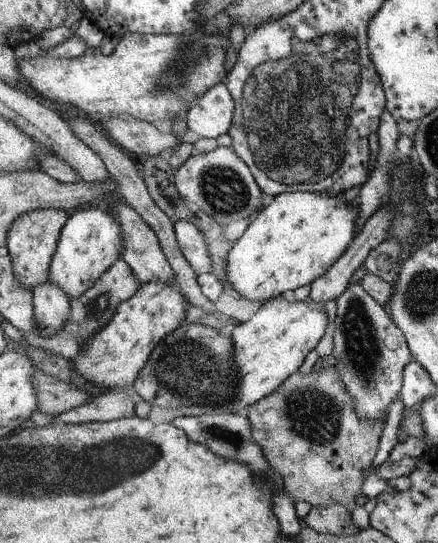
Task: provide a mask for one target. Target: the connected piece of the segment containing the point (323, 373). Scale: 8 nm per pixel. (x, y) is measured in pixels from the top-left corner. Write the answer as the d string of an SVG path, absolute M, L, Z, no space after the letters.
M325 364L319 371L312 370L307 372L307 374L303 374L300 371L295 372L293 376L283 382L283 384L268 397L265 397L261 401L257 401L255 405L251 405L247 418L251 425L252 439L261 447L264 457L270 466L275 472L282 476L287 493L294 503L307 502L307 504L311 504L311 506L325 507L330 504L342 504L350 511L358 505L357 498L363 494L361 492L361 486L363 486L363 482L365 482L365 478L367 477L366 471L371 468L373 458L375 458L375 454L377 454L379 440L386 424L380 420L362 419L360 415L356 413L356 402L340 379L339 371L336 369L335 365L328 366Z

